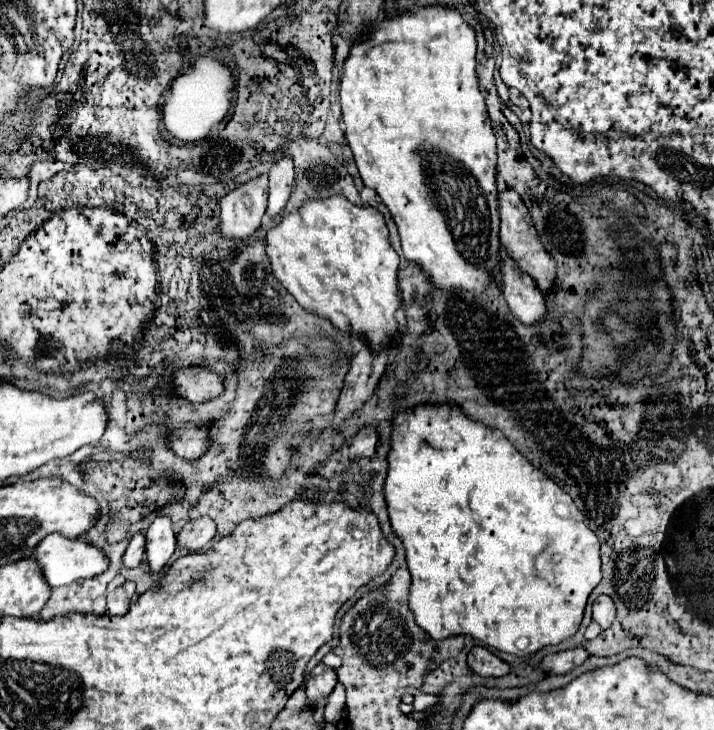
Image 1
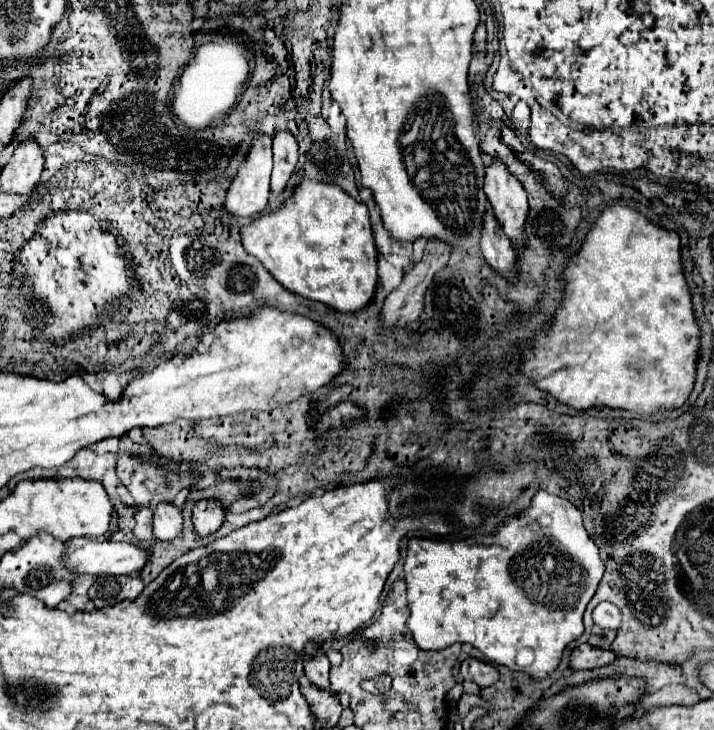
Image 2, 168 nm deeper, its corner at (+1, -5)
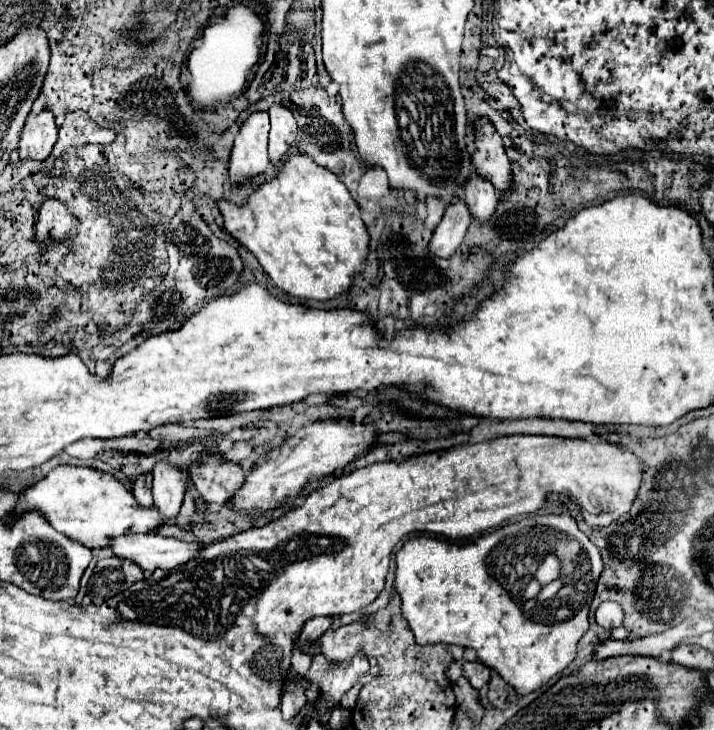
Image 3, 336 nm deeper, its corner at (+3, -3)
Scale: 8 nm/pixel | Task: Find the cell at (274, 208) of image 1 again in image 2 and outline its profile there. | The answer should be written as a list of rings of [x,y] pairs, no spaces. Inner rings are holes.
[[[281,131],[273,137],[273,175],[271,175],[271,193],[281,195],[287,187],[287,181],[297,165],[299,149],[297,141],[289,131]]]

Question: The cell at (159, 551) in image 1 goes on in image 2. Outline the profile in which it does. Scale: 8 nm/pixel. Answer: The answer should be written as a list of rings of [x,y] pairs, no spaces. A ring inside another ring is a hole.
[[[161,503],[155,509],[153,535],[157,541],[171,543],[173,539],[179,537],[181,527],[183,527],[183,519],[181,519],[181,511],[177,507],[173,507],[171,503]]]

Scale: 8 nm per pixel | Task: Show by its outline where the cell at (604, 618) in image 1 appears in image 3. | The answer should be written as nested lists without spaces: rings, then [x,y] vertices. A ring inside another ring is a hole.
[[[613,601],[601,603],[599,609],[597,609],[597,613],[595,613],[595,619],[597,619],[597,623],[599,623],[603,629],[621,627],[621,623],[623,623],[621,605],[617,605],[617,603],[613,603]]]

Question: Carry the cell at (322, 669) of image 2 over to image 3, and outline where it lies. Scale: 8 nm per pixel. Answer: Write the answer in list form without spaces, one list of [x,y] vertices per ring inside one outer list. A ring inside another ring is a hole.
[[[313,617],[313,619],[309,619],[309,623],[305,623],[305,627],[301,629],[301,635],[299,635],[301,647],[315,643],[331,625],[333,625],[333,617]]]

